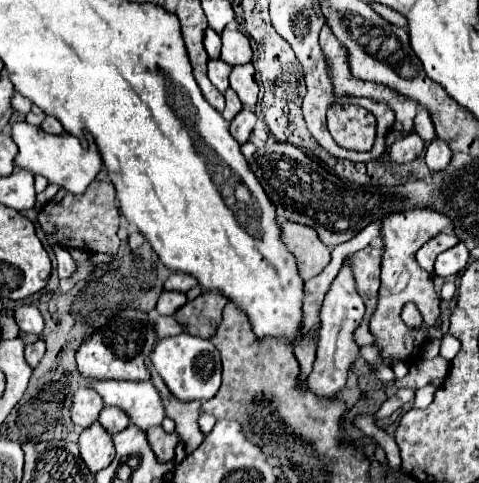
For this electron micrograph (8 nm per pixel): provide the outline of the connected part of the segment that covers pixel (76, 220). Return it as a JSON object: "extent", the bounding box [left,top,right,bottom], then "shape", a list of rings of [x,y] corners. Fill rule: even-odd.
{"extent":[38,181,120,253],"shape":[[[94,181],[82,195],[74,195],[66,189],[60,189],[56,197],[42,207],[38,221],[50,245],[62,245],[68,249],[70,247],[84,249],[88,253],[116,253],[118,251],[120,239],[116,233],[118,233],[120,213],[118,213],[116,193],[114,193],[112,183]]]}

